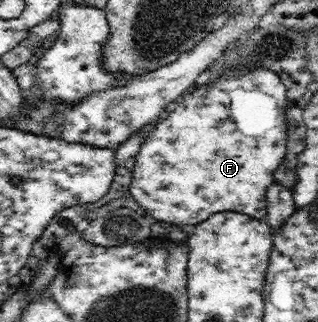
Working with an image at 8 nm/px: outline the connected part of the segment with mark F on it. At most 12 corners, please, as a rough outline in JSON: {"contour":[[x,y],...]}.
{"contour":[[208,71],[154,123],[129,192],[155,219],[266,220],[287,86]]}

